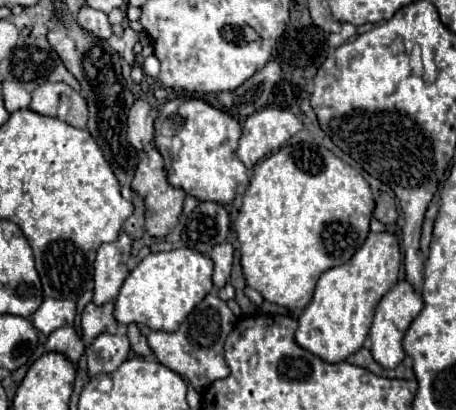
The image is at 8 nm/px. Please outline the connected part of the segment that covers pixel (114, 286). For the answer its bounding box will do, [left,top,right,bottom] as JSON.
[94,233,132,305]

